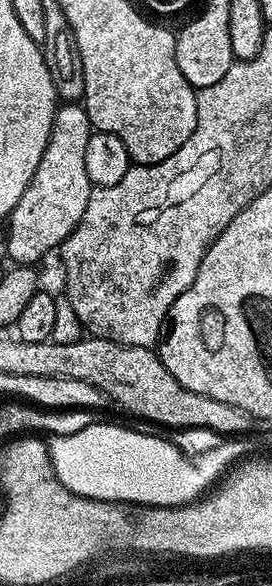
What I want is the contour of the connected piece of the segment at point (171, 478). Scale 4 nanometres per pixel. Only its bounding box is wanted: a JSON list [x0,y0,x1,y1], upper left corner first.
[48,421,234,507]

